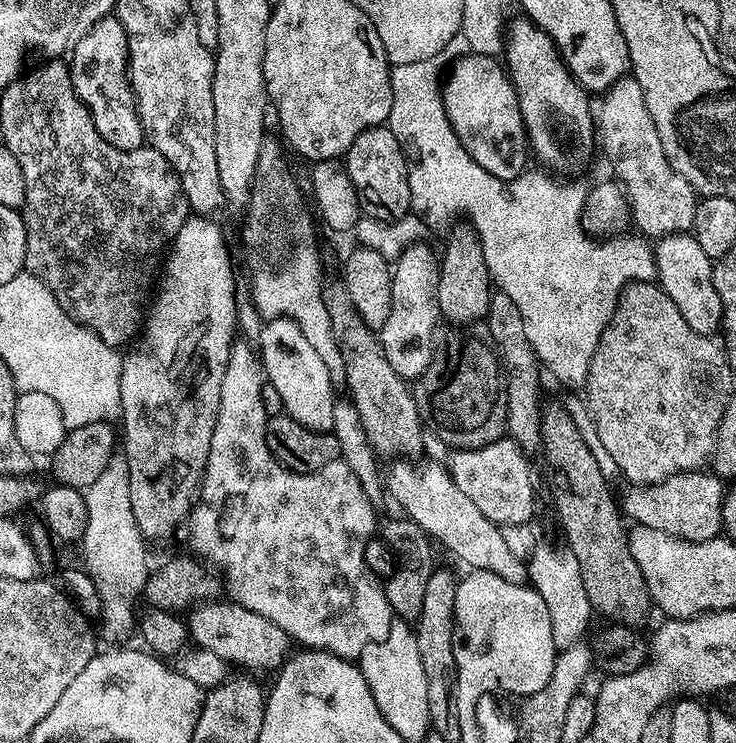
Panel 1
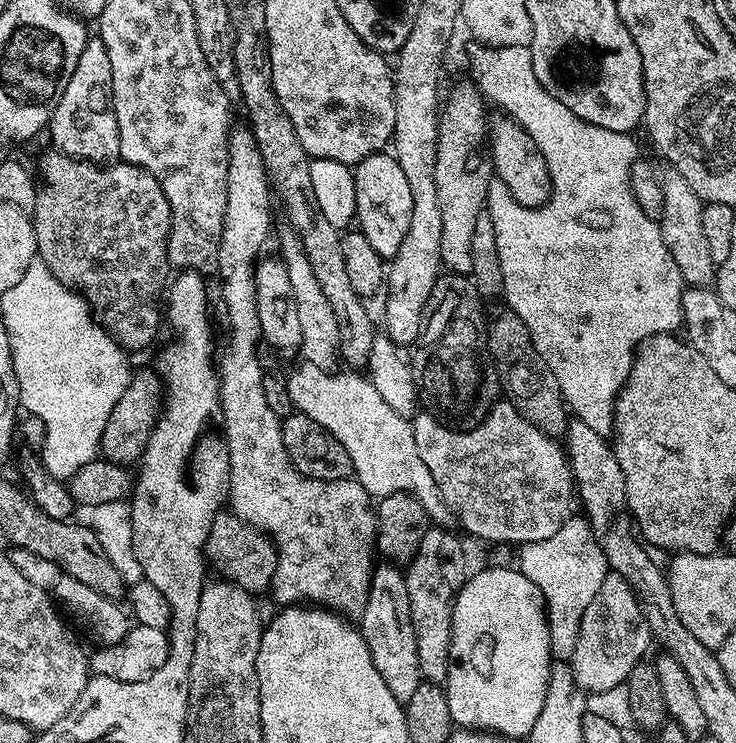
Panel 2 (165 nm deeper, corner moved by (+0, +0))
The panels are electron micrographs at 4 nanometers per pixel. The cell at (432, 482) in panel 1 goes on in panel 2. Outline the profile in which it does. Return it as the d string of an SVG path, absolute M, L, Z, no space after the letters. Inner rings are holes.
M300 362L300 365L289 376L286 376L295 411L314 418L314 422L318 422L318 426L330 430L330 434L334 434L334 438L338 438L338 442L342 442L342 446L346 446L346 454L350 454L354 478L368 491L369 496L379 498L399 492L409 492L410 495L418 498L418 502L422 502L429 521L440 526L447 525L449 523L447 520L450 520L448 507L438 486L434 486L434 478L430 478L430 470L426 470L426 462L422 462L422 458L418 458L418 446L414 446L411 423L399 417L394 410L387 406L367 375L356 370L340 371L318 370L318 366Z

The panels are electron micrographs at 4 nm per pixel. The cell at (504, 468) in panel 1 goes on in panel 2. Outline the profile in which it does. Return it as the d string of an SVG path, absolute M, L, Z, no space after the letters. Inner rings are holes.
M497 402L477 428L467 430L457 430L439 415L428 412L417 411L410 421L418 458L426 462L426 470L430 470L430 478L434 478L434 486L438 486L449 513L460 519L470 535L488 540L489 545L519 546L551 538L573 519L574 481L565 449L553 437L538 430L538 426L526 422L512 404Z

